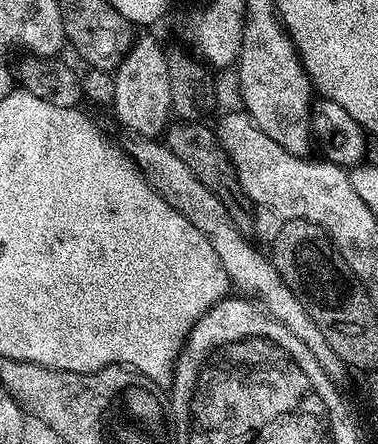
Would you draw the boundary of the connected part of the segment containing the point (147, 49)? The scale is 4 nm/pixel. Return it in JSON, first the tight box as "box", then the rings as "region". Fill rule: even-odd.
{"box":[111,36,175,135],"region":[[[138,36],[129,53],[117,66],[114,76],[115,93],[111,109],[117,112],[124,128],[139,135],[159,135],[170,124],[169,111],[173,107],[175,81],[171,76],[171,61],[153,41]]]}

